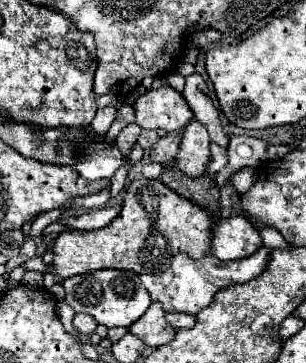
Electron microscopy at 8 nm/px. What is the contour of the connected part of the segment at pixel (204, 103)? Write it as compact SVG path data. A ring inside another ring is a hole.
M192 74L186 78L186 88L182 90L182 96L188 102L190 110L194 112L194 118L206 126L212 142L226 146L228 138L222 132L218 112L216 112L212 100L208 98L208 88L206 88L206 82L202 80L200 74Z

